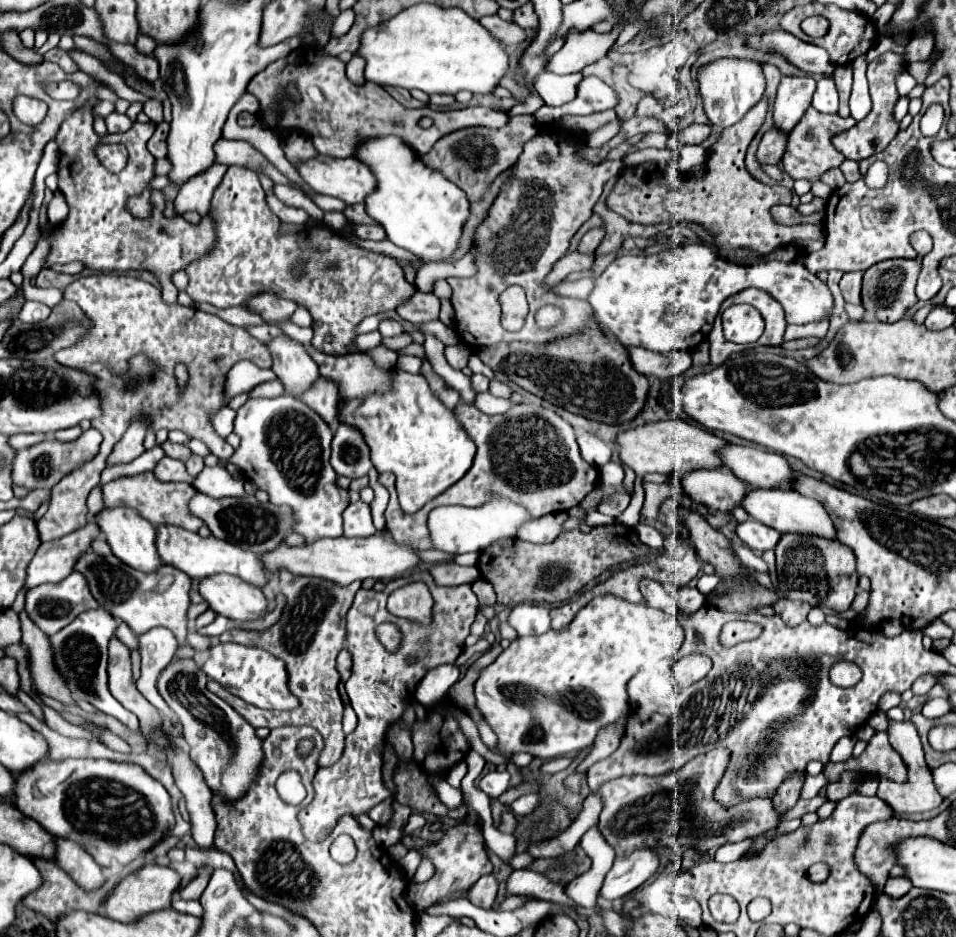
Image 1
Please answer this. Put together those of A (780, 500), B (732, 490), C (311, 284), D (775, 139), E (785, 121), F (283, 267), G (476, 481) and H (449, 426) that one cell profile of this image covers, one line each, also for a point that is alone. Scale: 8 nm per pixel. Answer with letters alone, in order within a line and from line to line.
A
B
C F
D
E
G
H

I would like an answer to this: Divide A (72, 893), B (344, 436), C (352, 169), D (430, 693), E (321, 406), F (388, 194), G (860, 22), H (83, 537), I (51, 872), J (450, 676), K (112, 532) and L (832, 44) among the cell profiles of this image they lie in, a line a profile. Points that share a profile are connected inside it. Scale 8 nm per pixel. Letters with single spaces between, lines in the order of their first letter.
A I
B
C
D J
E
F
G L
H
K

